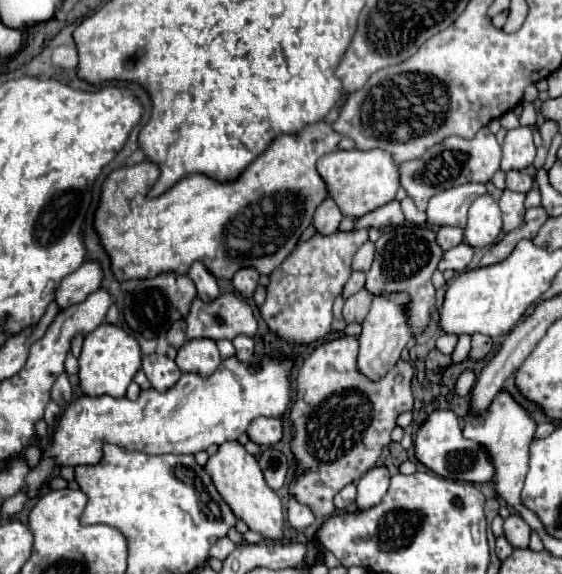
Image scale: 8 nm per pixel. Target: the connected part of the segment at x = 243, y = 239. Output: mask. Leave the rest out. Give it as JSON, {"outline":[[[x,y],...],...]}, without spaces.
{"outline":[[[325,121],[305,127],[297,135],[279,135],[265,153],[261,153],[233,183],[219,183],[205,175],[187,175],[167,193],[147,199],[147,191],[159,177],[159,167],[143,161],[131,167],[121,167],[109,173],[101,187],[101,201],[95,211],[93,227],[99,243],[111,259],[113,277],[123,283],[129,279],[147,279],[167,271],[185,275],[193,261],[201,261],[217,279],[233,279],[243,267],[255,267],[259,275],[271,275],[295,249],[301,233],[311,225],[317,205],[327,197],[323,179],[315,163],[321,155],[337,149],[341,135]]]}

